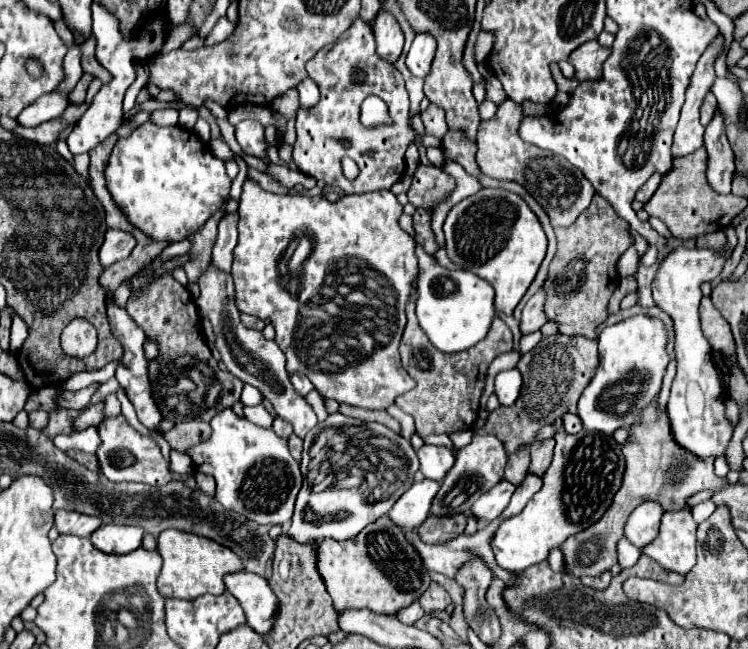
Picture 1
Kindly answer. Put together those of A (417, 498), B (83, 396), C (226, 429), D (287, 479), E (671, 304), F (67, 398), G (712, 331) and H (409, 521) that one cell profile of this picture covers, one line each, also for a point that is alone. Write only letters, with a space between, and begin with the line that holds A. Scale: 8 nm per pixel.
A H
B F
C D
E
G

